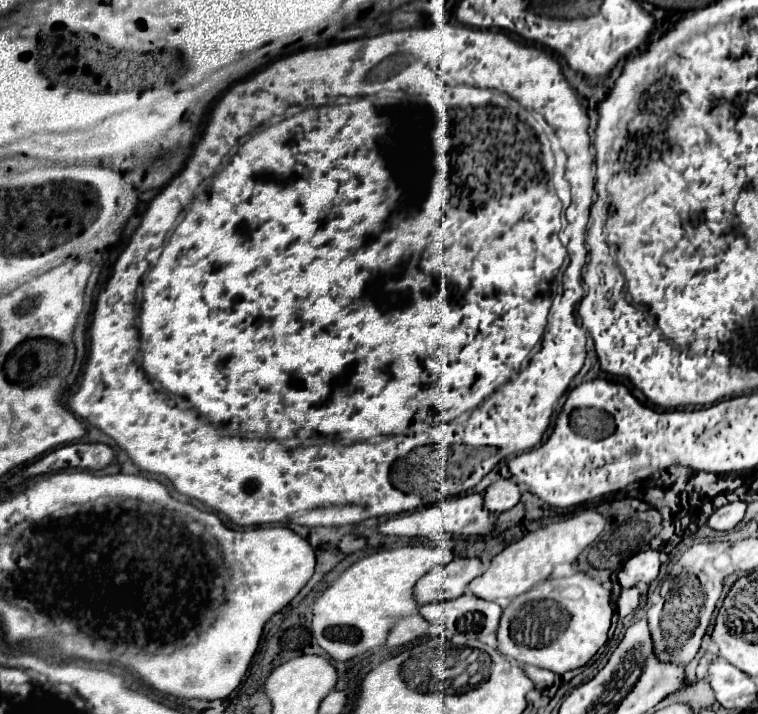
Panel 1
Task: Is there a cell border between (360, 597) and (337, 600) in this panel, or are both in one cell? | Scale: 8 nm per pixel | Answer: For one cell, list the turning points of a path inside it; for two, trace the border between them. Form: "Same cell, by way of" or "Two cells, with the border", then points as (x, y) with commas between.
Same cell, by way of (348, 593)

